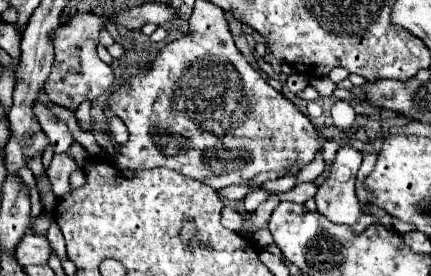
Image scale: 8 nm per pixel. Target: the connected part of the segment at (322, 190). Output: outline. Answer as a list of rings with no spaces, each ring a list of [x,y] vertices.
[[[341,147],[337,151],[337,157],[333,161],[333,169],[329,173],[329,177],[323,181],[323,185],[319,187],[317,195],[315,195],[315,201],[317,201],[317,211],[333,221],[333,223],[343,223],[343,225],[349,225],[353,229],[353,233],[363,233],[369,225],[371,225],[371,217],[363,211],[363,205],[359,203],[357,195],[355,195],[355,175],[357,175],[357,169],[361,165],[361,159],[363,159],[363,153],[353,149],[353,147]]]

